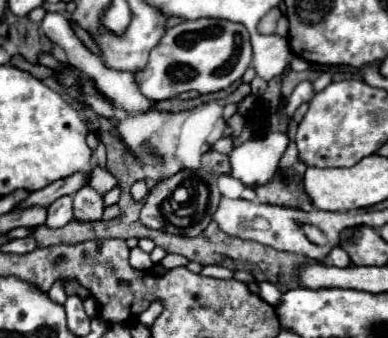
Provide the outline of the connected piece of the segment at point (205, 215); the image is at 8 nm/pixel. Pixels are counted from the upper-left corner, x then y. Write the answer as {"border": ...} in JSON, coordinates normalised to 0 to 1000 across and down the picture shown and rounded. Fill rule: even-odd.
{"border":[[[536,447],[521,459],[521,494],[510,506],[464,506],[459,518],[412,536],[376,583],[366,630],[361,630],[361,654],[371,654],[376,672],[387,678],[407,678],[438,695],[479,695],[479,701],[510,701],[536,660],[546,654],[557,618],[562,618],[562,595],[567,595],[567,571],[557,553],[557,536],[546,524],[546,512],[588,512],[593,506],[593,482],[588,482],[588,459],[572,459],[562,447]],[[474,547],[485,559],[485,589],[474,601],[448,595],[448,565]]]}

